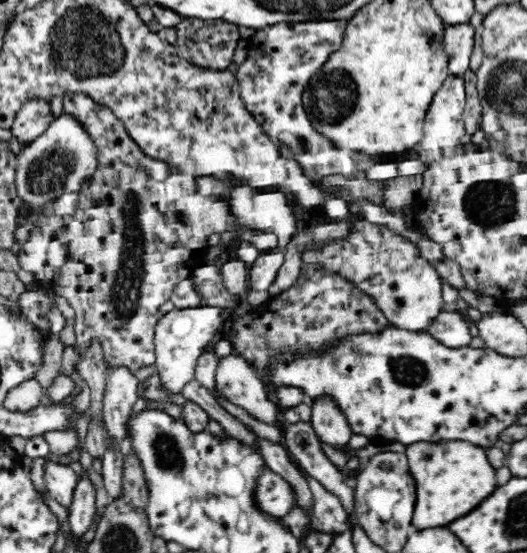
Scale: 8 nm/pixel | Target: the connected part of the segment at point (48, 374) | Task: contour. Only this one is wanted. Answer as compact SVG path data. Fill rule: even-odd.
M59 332L49 335L49 341L44 350L43 364L35 372L35 377L44 389L43 396L39 400L41 407L48 407L55 403L50 396L50 386L53 383L53 379L59 375L64 347L59 339Z

